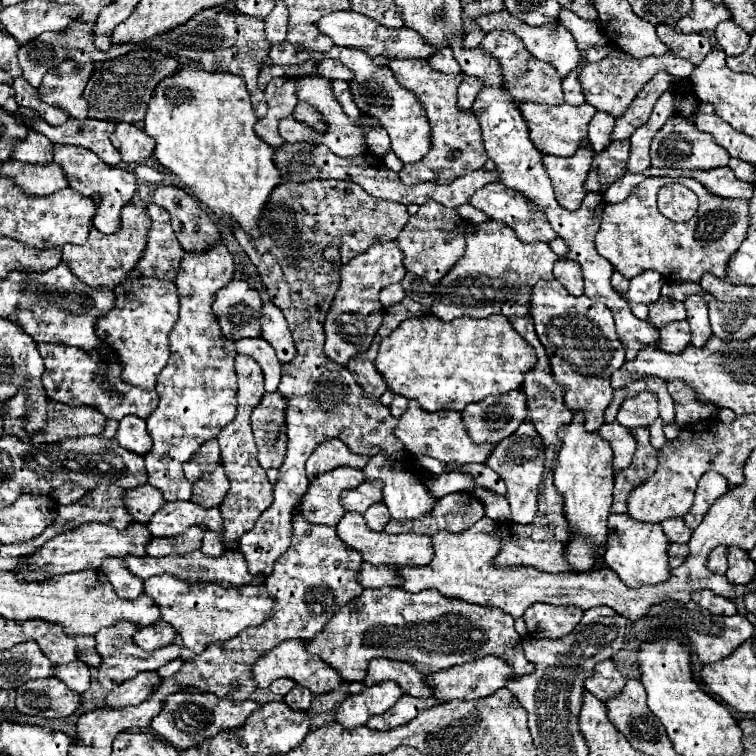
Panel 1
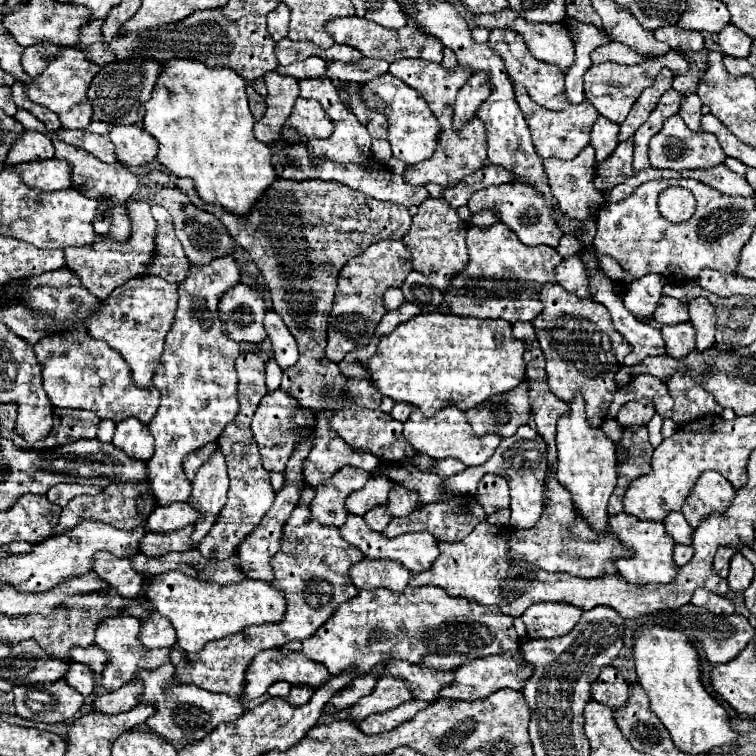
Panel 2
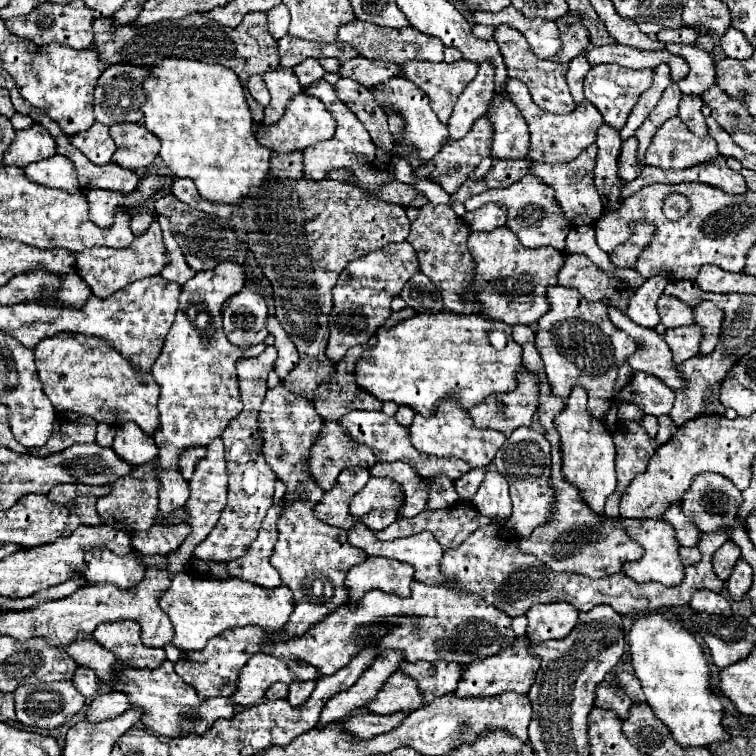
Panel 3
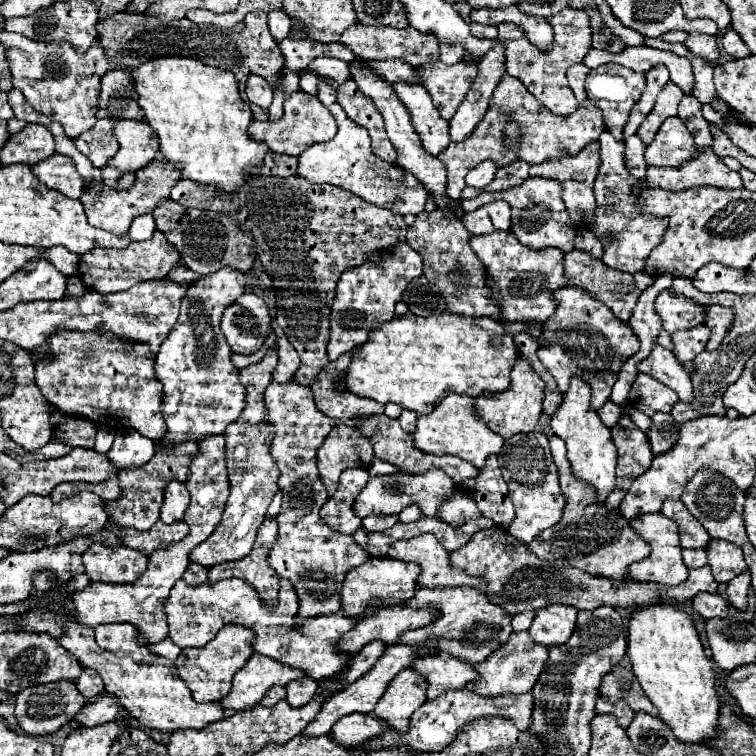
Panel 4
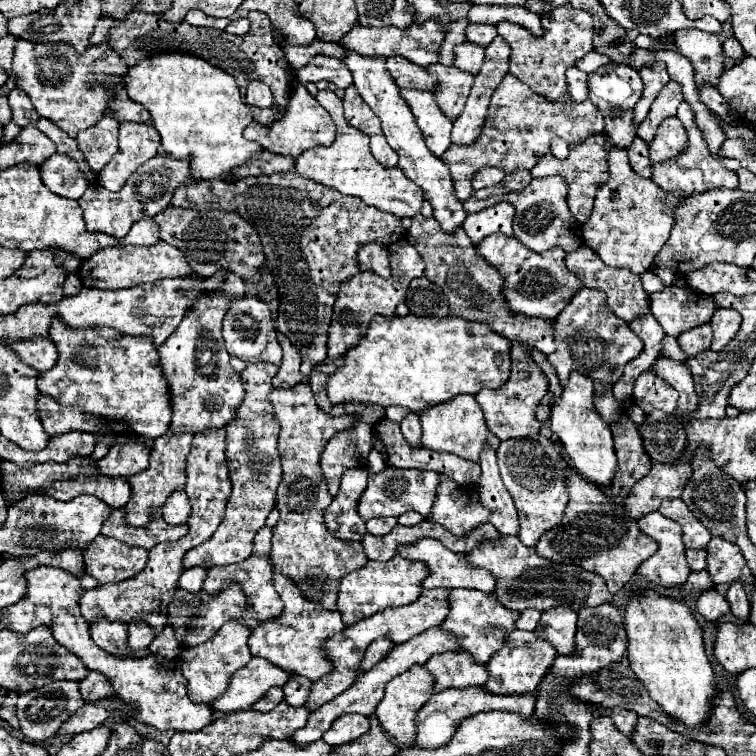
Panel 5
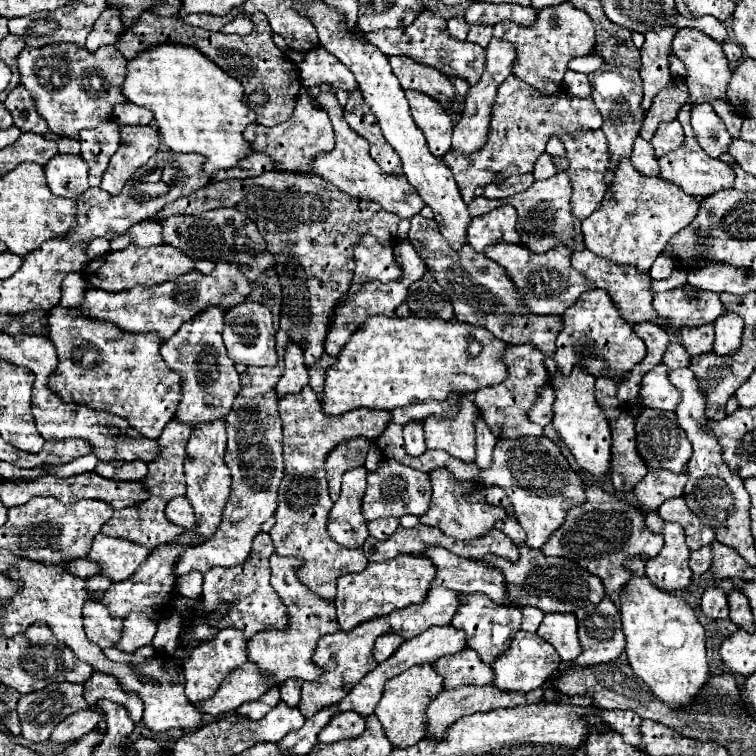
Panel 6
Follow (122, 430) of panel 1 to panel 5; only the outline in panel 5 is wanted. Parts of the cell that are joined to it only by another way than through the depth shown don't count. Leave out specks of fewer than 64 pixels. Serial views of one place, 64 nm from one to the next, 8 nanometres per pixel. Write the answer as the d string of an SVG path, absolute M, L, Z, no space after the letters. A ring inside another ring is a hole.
M134 438L126 444L112 446L110 452L98 464L100 464L100 472L104 476L128 478L128 476L134 476L136 472L142 472L144 468L148 468L148 456L150 456L150 450L144 448L144 444L140 440Z

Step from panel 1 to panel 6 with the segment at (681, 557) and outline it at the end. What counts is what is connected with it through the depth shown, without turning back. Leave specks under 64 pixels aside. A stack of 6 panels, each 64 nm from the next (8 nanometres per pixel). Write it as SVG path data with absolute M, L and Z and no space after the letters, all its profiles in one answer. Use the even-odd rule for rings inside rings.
M704 546L704 548L694 550L690 554L690 568L692 568L694 576L704 574L706 570L710 570L710 566L712 566L712 550L710 550L710 546Z

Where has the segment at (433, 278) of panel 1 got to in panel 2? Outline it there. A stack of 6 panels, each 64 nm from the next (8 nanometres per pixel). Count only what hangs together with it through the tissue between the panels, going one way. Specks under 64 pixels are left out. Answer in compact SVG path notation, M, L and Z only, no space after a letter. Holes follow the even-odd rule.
M426 198L424 204L418 206L418 210L420 214L412 218L410 232L402 238L402 242L412 250L414 270L428 276L434 288L446 292L448 280L460 274L460 270L464 270L464 264L468 262L468 252L466 252L468 224L460 220L456 210L446 200Z

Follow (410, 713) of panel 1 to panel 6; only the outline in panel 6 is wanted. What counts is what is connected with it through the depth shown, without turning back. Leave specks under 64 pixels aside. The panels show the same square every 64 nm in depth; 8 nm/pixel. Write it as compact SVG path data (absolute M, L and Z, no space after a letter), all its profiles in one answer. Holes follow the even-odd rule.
M336 712L330 724L320 732L318 740L324 744L338 742L342 738L356 738L364 732L364 718L356 712Z

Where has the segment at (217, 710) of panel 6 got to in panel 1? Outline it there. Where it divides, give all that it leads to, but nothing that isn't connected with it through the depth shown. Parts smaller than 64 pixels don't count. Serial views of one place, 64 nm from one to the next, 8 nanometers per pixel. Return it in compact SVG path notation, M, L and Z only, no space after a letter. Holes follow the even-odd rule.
M288 640L278 644L276 648L272 648L270 652L266 652L254 666L252 666L252 678L256 682L256 688L268 688L274 680L278 678L290 678L296 684L302 684L306 688L310 688L312 694L320 696L326 694L330 690L336 690L342 686L342 678L338 676L338 672L334 672L332 668L328 668L328 664L324 664L320 658L312 656L306 652L306 646L302 640Z

